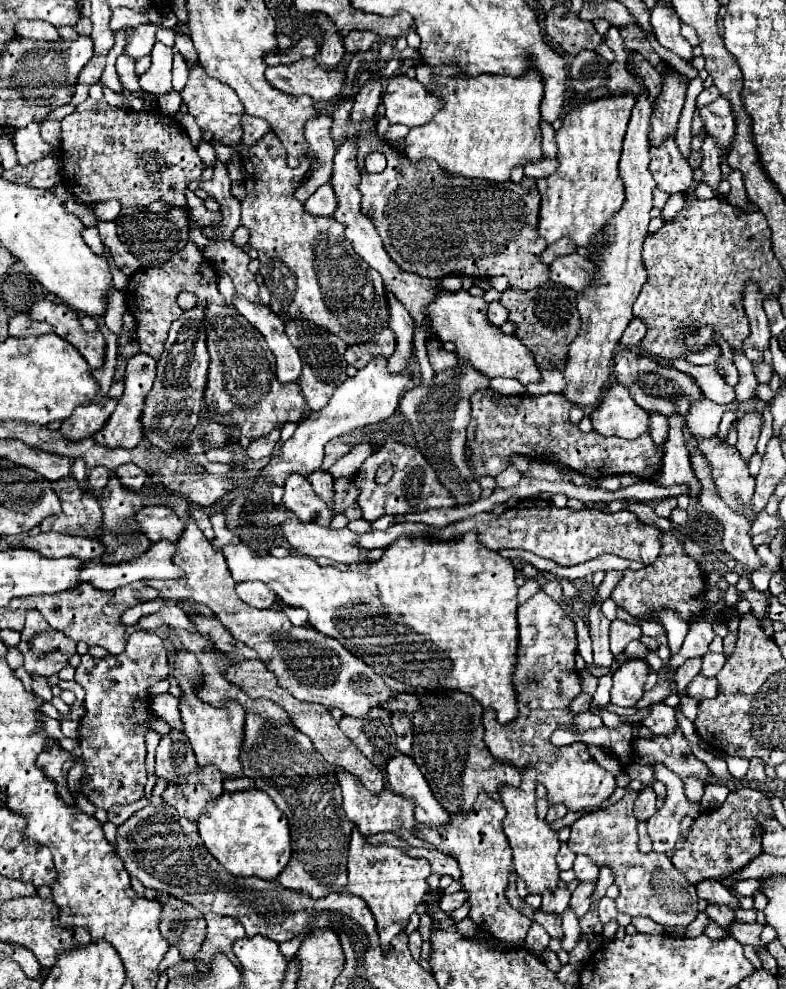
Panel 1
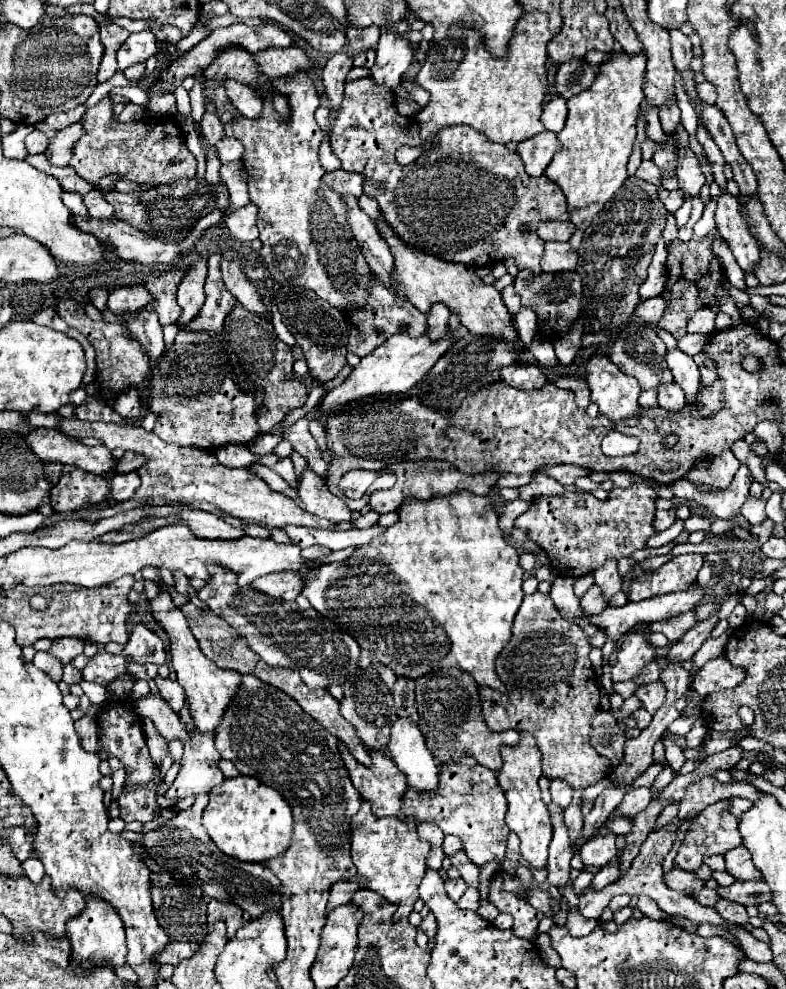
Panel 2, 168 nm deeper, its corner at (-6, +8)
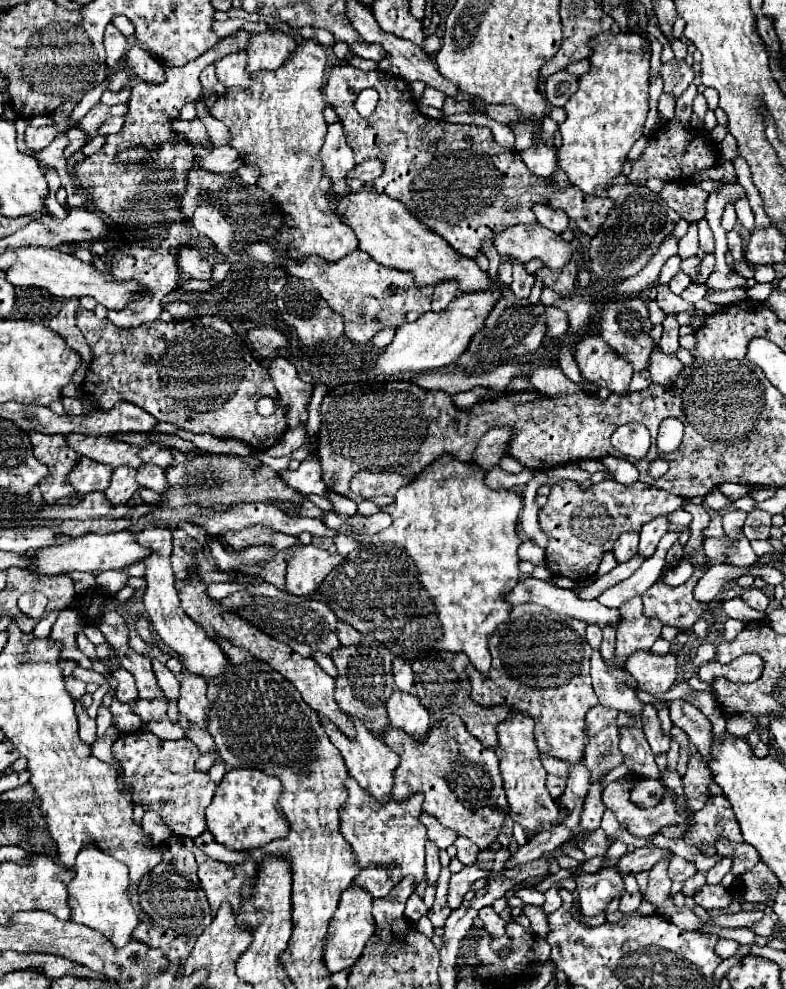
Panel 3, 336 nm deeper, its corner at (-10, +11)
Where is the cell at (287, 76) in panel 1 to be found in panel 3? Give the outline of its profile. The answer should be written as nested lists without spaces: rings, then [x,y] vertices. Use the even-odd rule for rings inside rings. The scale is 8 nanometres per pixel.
[[[257,33],[247,47],[247,71],[279,69],[297,49],[297,41],[285,33]]]

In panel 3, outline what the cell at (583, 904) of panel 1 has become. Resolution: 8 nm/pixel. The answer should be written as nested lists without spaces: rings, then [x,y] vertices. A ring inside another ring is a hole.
[[[641,847],[641,849],[635,849],[633,853],[625,853],[623,857],[619,857],[615,869],[619,871],[621,877],[637,875],[641,871],[649,871],[665,855],[667,855],[665,849],[659,849],[659,847]]]

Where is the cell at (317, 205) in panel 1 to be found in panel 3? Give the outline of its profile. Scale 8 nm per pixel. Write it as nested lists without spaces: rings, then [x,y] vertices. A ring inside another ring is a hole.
[[[367,159],[363,163],[357,163],[355,169],[347,175],[347,179],[361,179],[363,183],[373,183],[383,173],[383,163],[379,159]]]

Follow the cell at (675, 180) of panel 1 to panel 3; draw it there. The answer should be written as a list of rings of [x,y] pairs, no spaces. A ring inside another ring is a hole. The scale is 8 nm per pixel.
[[[685,61],[665,63],[661,67],[661,79],[665,83],[663,93],[669,93],[675,99],[679,99],[681,93],[689,87],[689,83],[693,83],[693,77],[695,77],[695,73],[693,73],[693,69]]]

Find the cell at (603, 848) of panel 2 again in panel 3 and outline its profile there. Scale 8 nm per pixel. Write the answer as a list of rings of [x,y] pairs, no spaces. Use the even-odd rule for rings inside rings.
[[[595,829],[591,833],[591,837],[585,839],[581,851],[587,855],[587,859],[591,859],[591,857],[603,857],[609,847],[611,847],[611,843],[609,843],[609,837],[605,835],[605,831],[603,829]]]

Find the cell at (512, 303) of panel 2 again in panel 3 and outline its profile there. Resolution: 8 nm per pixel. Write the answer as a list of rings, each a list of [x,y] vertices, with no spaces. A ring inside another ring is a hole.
[[[513,263],[513,283],[511,283],[511,289],[513,289],[515,297],[527,299],[529,293],[531,293],[533,281],[535,281],[535,277],[531,273],[527,273],[521,263]]]

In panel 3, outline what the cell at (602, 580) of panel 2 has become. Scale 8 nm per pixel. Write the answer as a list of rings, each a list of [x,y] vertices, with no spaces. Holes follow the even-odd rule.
[[[621,533],[621,537],[613,545],[613,555],[617,563],[629,561],[637,553],[637,543],[639,543],[639,533]]]

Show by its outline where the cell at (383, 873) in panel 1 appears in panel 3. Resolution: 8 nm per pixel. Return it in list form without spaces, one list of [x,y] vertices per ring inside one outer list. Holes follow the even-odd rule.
[[[355,779],[347,781],[349,799],[341,809],[341,833],[353,847],[357,855],[357,863],[361,869],[369,865],[383,867],[391,871],[391,865],[399,865],[403,877],[413,875],[415,885],[425,877],[425,843],[427,843],[427,827],[419,821],[423,795],[417,793],[407,801],[389,799],[387,803],[375,801],[365,789],[359,789]]]

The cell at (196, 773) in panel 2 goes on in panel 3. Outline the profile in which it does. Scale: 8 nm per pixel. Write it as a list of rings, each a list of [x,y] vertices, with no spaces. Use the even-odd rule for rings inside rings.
[[[185,669],[183,673],[185,681],[181,683],[181,697],[177,701],[179,713],[187,717],[189,725],[207,729],[207,705],[211,705],[211,701],[207,701],[207,683],[201,677],[187,673]]]

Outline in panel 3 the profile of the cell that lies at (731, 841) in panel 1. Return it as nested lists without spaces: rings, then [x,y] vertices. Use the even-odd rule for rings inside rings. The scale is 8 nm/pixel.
[[[713,795],[701,811],[693,815],[689,831],[685,831],[683,841],[687,845],[715,845],[719,839],[729,839],[735,843],[743,841],[739,833],[739,823],[731,813],[731,803],[727,797]]]

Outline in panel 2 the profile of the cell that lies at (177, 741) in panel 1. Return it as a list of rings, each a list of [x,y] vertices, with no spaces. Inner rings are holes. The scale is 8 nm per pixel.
[[[149,692],[147,696],[137,700],[135,714],[141,718],[149,718],[155,722],[159,734],[169,742],[173,738],[181,738],[183,742],[189,740],[189,734],[185,732],[179,716],[169,708],[169,704],[159,696]]]

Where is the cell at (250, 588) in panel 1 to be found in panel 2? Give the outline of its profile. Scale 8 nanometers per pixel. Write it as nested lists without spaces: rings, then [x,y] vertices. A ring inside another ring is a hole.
[[[279,572],[279,574],[261,576],[251,586],[257,588],[259,592],[267,594],[267,596],[275,596],[275,598],[289,602],[301,594],[305,582],[303,582],[303,576],[297,572]]]

